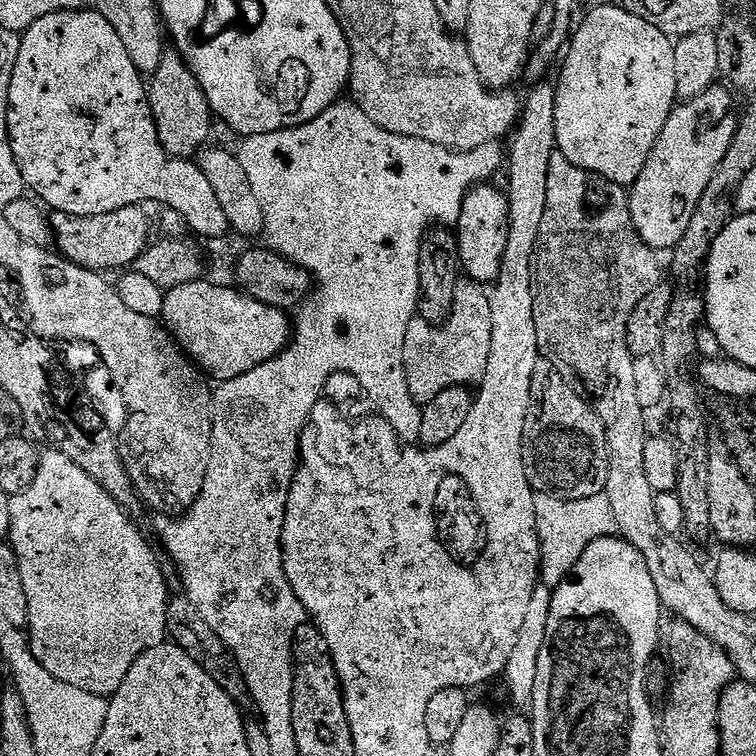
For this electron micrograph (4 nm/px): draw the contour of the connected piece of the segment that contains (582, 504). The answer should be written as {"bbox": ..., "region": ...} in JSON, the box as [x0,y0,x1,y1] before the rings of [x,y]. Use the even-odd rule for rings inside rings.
{"bbox":[536,492,616,586],"region":[[[545,492],[536,493],[536,529],[540,535],[540,558],[542,580],[555,586],[571,576],[572,567],[580,561],[586,546],[616,532],[614,510],[610,508],[607,495],[585,500],[563,500]]]}

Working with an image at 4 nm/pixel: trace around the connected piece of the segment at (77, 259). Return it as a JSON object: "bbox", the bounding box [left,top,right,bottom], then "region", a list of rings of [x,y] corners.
{"bbox":[54,206,154,274],"region":[[[137,206],[97,216],[61,215],[54,224],[55,247],[64,259],[71,260],[80,268],[88,268],[91,272],[109,274],[108,272],[114,271],[115,268],[131,269],[136,259],[150,247],[150,241],[153,239],[154,224],[153,221],[152,224],[148,221],[144,212],[147,211]]]}

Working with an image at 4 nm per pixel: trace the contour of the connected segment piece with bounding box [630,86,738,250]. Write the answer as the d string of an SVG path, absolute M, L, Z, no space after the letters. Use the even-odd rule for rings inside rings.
M713 86L693 100L683 101L673 108L658 142L640 171L636 183L631 185L632 221L636 223L636 232L657 250L671 250L678 242L682 242L682 234L686 234L686 226L690 226L690 218L694 218L694 210L698 210L698 202L702 202L702 194L706 194L706 186L720 169L720 163L730 150L732 139L736 133L737 117L732 117L733 93L724 86Z

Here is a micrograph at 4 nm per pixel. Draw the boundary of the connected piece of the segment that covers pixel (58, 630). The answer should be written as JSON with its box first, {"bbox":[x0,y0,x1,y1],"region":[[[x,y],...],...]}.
{"bbox":[8,450,170,698],"region":[[[44,450],[40,454],[40,465],[38,474],[34,474],[34,482],[22,494],[11,497],[8,501],[10,506],[10,526],[8,527],[8,536],[12,548],[18,554],[18,566],[22,566],[22,586],[26,590],[26,603],[30,606],[30,618],[26,635],[28,643],[32,646],[34,658],[38,658],[40,665],[58,682],[66,682],[66,686],[78,686],[78,690],[86,690],[90,694],[98,694],[105,698],[111,698],[112,695],[122,686],[126,674],[130,674],[130,666],[138,662],[146,650],[156,648],[165,643],[168,636],[168,601],[170,599],[170,589],[168,583],[164,580],[164,575],[160,569],[161,561],[156,560],[152,553],[152,548],[148,545],[148,540],[139,532],[137,521],[133,520],[118,502],[86,470],[74,466],[66,454],[55,450]]]}

